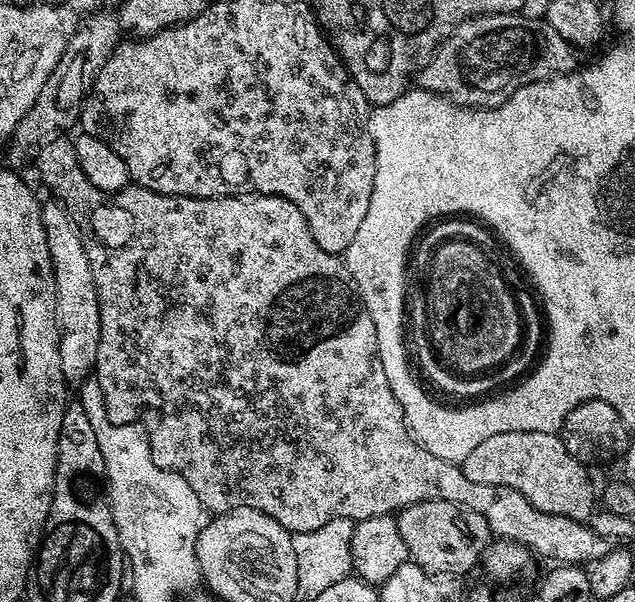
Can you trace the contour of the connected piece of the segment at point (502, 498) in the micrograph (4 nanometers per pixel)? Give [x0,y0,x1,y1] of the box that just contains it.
[38,138,612,565]

